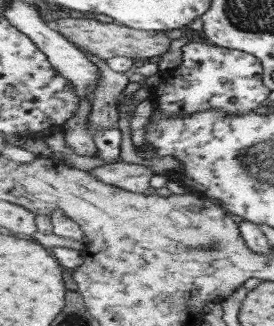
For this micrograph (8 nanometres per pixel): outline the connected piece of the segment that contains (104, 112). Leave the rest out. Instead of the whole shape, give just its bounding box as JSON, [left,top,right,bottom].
[84,52,128,136]

